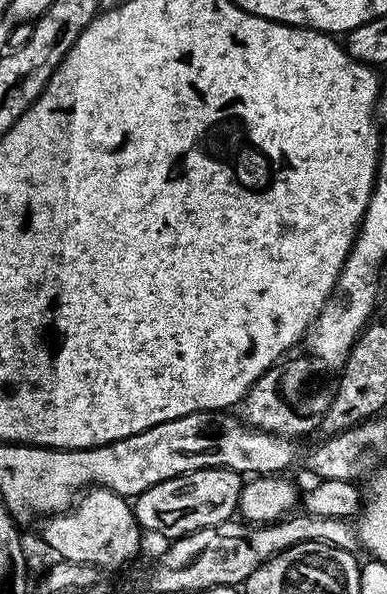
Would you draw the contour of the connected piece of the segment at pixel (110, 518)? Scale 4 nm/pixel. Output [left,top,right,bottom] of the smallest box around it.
[43,487,141,569]

